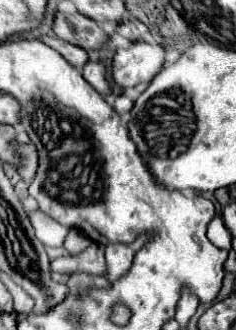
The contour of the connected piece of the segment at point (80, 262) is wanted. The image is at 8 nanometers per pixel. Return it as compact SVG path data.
M92 242L86 250L74 256L58 258L50 263L52 271L58 272L86 272L86 274L104 274L104 246Z

